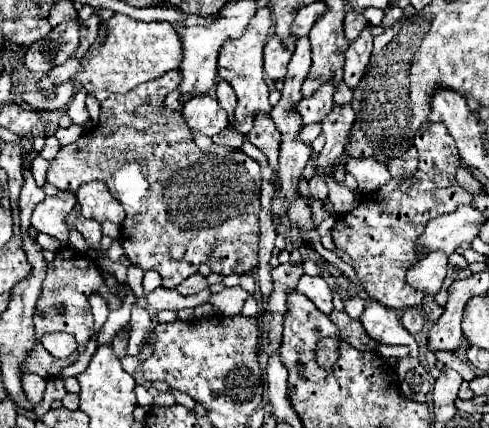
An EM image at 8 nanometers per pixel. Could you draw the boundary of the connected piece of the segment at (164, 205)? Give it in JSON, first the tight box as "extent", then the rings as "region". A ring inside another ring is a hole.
{"extent":[47,70,259,288],"region":[[[171,70],[157,80],[149,80],[133,88],[133,92],[109,96],[101,104],[99,126],[89,128],[79,136],[77,142],[63,146],[47,170],[47,182],[59,190],[75,192],[87,182],[103,180],[111,196],[119,200],[127,212],[119,238],[125,256],[141,270],[159,272],[165,288],[175,288],[181,284],[187,276],[197,272],[199,264],[207,264],[211,272],[221,276],[249,272],[257,266],[259,250],[259,164],[241,150],[227,146],[211,144],[207,152],[197,148],[183,116],[179,112],[161,108],[161,100],[179,84],[179,80],[179,70]],[[173,244],[185,246],[185,256],[181,260],[171,258],[169,250]]]}

